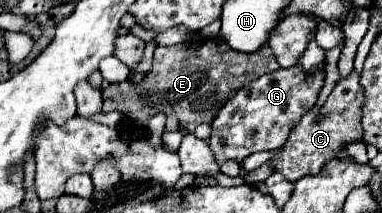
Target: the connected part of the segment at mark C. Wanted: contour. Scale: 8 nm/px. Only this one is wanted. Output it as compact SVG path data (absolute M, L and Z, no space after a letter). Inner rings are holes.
M351 71L349 77L339 77L327 101L321 107L313 105L303 115L303 119L289 133L287 143L281 147L277 155L273 155L267 161L267 165L271 165L273 171L279 171L291 183L295 183L305 175L317 175L329 161L337 159L343 145L353 141L363 141L363 133L365 133L361 127L363 103L365 103L365 91L359 83L357 71Z

